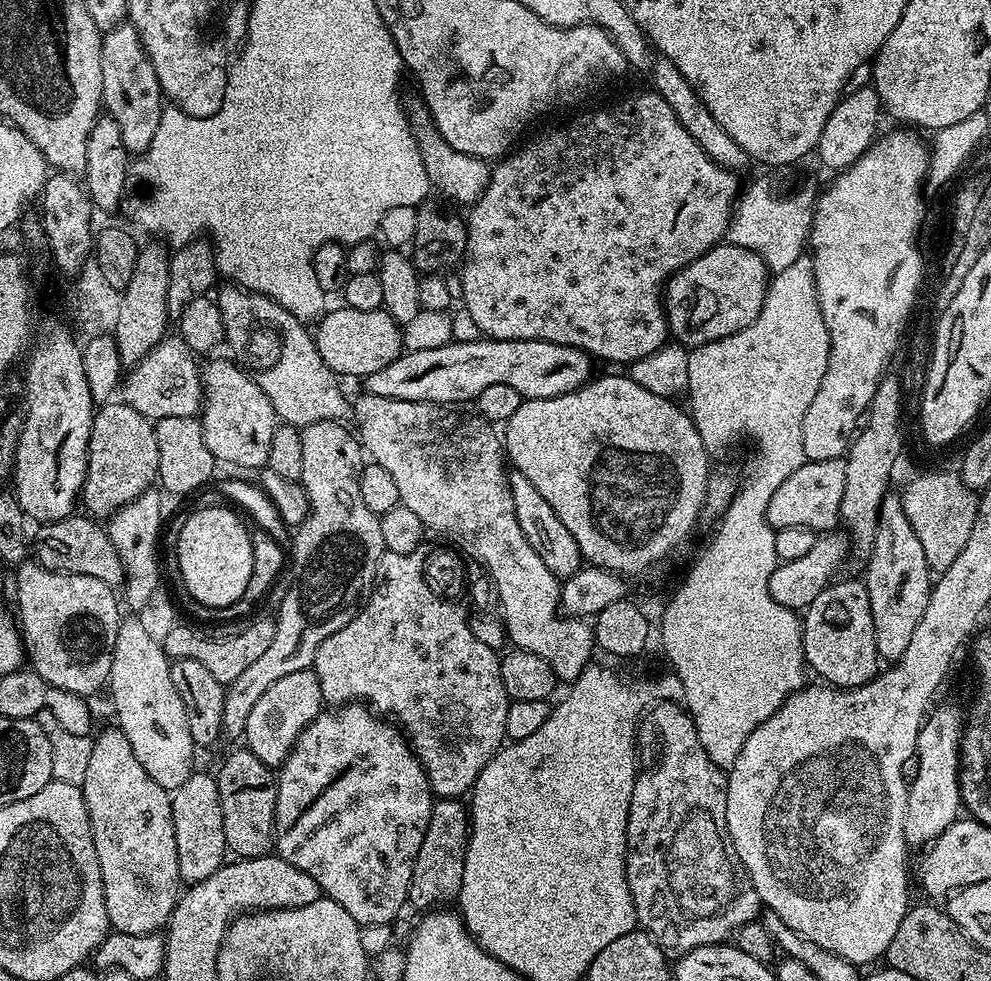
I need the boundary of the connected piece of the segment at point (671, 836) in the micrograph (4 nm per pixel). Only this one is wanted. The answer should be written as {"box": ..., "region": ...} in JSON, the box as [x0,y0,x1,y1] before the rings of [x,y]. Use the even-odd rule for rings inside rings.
{"box":[624,702,762,954],"region":[[[656,702],[645,711],[636,725],[636,746],[638,749],[638,771],[634,782],[634,794],[630,798],[630,810],[628,811],[628,851],[624,854],[624,869],[628,879],[628,889],[634,902],[637,925],[647,932],[657,946],[663,948],[665,953],[683,954],[701,948],[707,944],[722,944],[729,938],[735,937],[736,931],[746,922],[757,919],[762,911],[762,905],[758,898],[758,890],[754,890],[754,882],[746,870],[746,866],[738,858],[734,846],[724,846],[724,836],[728,832],[726,826],[726,789],[728,777],[725,769],[719,768],[702,750],[702,742],[698,742],[698,730],[694,726],[692,717],[679,703]]]}

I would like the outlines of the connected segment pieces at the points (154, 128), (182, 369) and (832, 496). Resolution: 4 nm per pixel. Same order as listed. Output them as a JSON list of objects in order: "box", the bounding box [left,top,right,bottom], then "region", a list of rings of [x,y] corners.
[{"box":[100,22,166,153],"region":[[[130,22],[119,24],[117,28],[103,33],[100,49],[103,107],[107,115],[112,116],[114,122],[118,122],[118,130],[122,130],[122,142],[128,147],[129,153],[142,153],[150,146],[150,142],[154,142],[154,134],[158,134],[158,122],[166,107],[166,100],[161,93],[152,63],[144,53],[138,34]]]},{"box":[122,334,204,422],"region":[[[165,334],[158,342],[158,346],[154,346],[154,350],[150,350],[150,354],[146,354],[137,364],[133,364],[127,369],[122,380],[123,403],[130,405],[134,410],[138,410],[138,414],[142,414],[147,420],[153,422],[162,418],[196,416],[201,411],[204,402],[202,368],[199,363],[196,365],[196,360],[197,357],[190,350],[190,346],[186,346],[186,342],[180,335]]]},{"box":[768,458,846,534],"region":[[[841,458],[809,460],[786,478],[770,498],[768,521],[772,527],[806,526],[818,534],[829,533],[840,524],[842,489],[846,486],[846,466]]]}]

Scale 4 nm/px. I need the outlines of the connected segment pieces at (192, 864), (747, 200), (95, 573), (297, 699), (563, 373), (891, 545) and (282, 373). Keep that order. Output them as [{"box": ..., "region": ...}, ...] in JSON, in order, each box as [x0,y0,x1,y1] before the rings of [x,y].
[{"box":[171,771,226,886],"region":[[[193,771],[182,786],[171,793],[174,814],[174,843],[178,846],[178,874],[185,885],[191,886],[210,878],[225,863],[226,834],[222,822],[222,802],[218,798],[216,777],[211,771]]]},{"box":[727,182,818,273],"region":[[[762,182],[750,187],[747,185],[732,209],[727,243],[757,253],[771,273],[781,272],[796,262],[807,249],[817,195],[818,188],[812,184],[802,185],[792,196],[780,196]]]},{"box":[34,514,124,586],"region":[[[73,514],[61,520],[50,520],[39,525],[34,540],[36,563],[55,572],[86,574],[113,586],[123,585],[124,567],[110,542],[105,525],[86,514]]]},{"box":[243,668,325,769],"region":[[[312,668],[298,670],[294,674],[286,674],[286,678],[278,678],[258,702],[254,702],[254,710],[250,710],[250,718],[246,718],[243,743],[252,751],[267,768],[279,769],[296,740],[314,722],[314,718],[325,707],[322,698],[322,686],[318,686],[318,678]]]},{"box":[363,338,593,406],"region":[[[481,338],[474,342],[451,342],[444,346],[435,347],[430,350],[414,350],[413,352],[401,351],[397,360],[390,362],[390,366],[382,366],[382,370],[374,370],[374,374],[363,377],[363,391],[369,396],[381,396],[382,398],[394,398],[395,400],[405,400],[406,402],[426,402],[427,404],[443,404],[445,406],[464,406],[467,402],[475,401],[478,394],[482,394],[482,390],[486,390],[486,386],[494,386],[501,384],[502,386],[511,386],[514,390],[518,390],[518,394],[525,400],[537,400],[538,398],[554,398],[561,396],[567,392],[578,390],[583,384],[593,379],[592,360],[583,352],[583,347],[577,346],[572,342],[561,342],[558,340],[494,340],[491,338]]]},{"box":[866,494,934,662],"region":[[[888,494],[882,502],[880,521],[866,563],[866,583],[870,594],[870,614],[874,618],[876,654],[881,661],[895,662],[902,658],[902,654],[906,654],[906,646],[910,646],[914,629],[918,627],[922,614],[926,614],[926,602],[934,583],[926,554],[922,554],[922,542],[918,542],[918,534],[914,534],[910,518],[906,518],[904,501],[899,495]]]},{"box":[214,286,352,430],"region":[[[239,286],[224,287],[228,288],[222,289],[220,293],[217,291],[214,296],[218,310],[222,314],[224,344],[232,351],[231,359],[248,373],[248,377],[255,384],[262,386],[262,394],[270,398],[270,406],[274,406],[277,421],[293,424],[301,430],[323,420],[347,421],[352,416],[352,404],[340,393],[341,381],[336,373],[330,370],[330,366],[322,362],[313,333],[309,329],[308,332],[304,329],[307,327],[302,321],[294,318],[294,314],[290,314],[282,306],[278,306],[278,302],[274,302],[269,296],[247,292]]]}]

